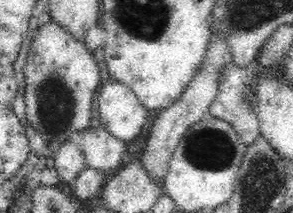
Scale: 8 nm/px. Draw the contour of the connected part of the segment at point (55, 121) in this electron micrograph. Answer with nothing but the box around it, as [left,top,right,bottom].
[24,22,99,154]

